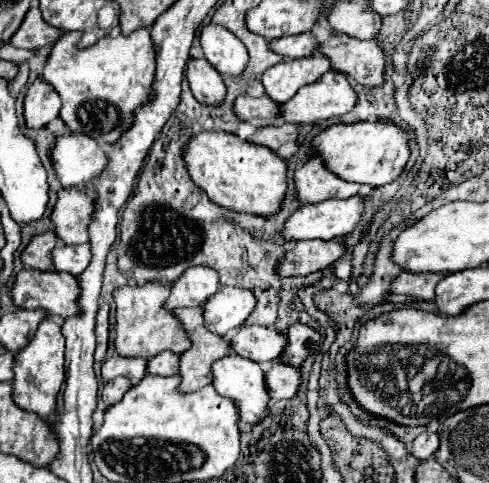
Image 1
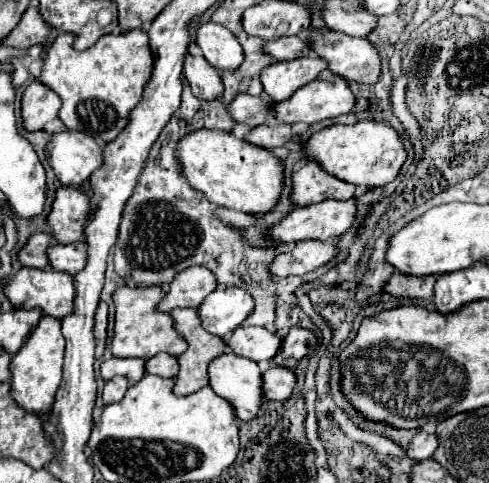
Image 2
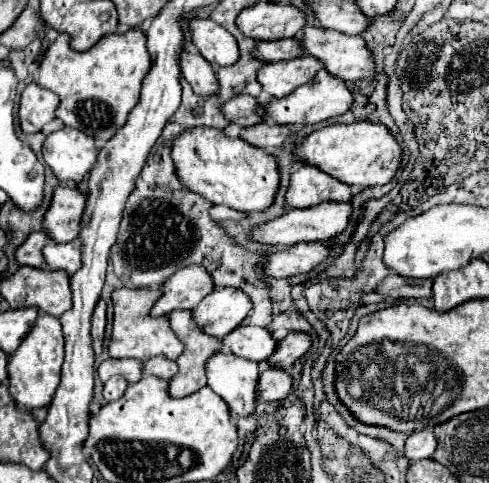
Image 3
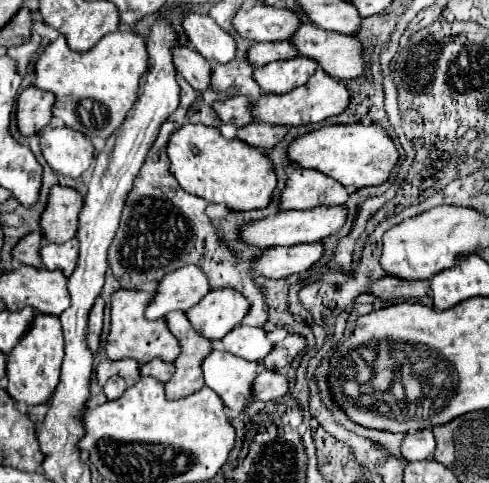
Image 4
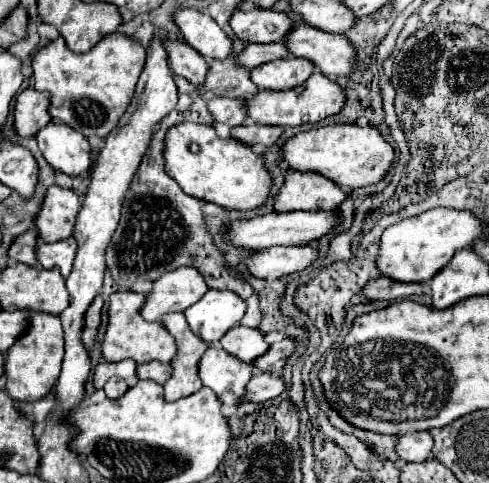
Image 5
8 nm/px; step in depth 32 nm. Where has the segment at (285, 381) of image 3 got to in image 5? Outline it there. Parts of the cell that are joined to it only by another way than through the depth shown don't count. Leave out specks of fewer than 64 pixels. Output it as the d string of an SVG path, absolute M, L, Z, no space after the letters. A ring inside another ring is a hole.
M258 372L246 386L246 400L250 402L266 402L278 398L286 390L282 376L274 376L268 372Z

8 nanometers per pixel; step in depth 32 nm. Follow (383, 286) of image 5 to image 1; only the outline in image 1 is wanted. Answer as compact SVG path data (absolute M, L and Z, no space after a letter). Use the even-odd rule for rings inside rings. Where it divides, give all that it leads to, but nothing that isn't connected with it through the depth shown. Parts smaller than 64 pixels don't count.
M402 272L394 282L392 282L392 292L394 294L406 294L406 296L416 296L424 302L432 302L434 300L434 288L436 284L444 278L444 272Z

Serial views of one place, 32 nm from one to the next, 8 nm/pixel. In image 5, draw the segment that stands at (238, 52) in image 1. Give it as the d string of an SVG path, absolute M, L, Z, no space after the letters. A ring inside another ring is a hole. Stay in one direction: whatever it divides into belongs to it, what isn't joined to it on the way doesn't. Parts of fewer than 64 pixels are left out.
M186 8L178 10L174 20L180 26L186 42L206 60L226 60L232 56L232 40L220 30L208 12Z

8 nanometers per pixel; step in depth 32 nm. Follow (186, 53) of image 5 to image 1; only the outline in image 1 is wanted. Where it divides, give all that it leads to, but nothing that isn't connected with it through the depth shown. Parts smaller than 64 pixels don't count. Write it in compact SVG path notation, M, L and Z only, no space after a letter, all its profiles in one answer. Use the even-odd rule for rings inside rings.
M190 58L186 64L186 76L190 82L190 90L194 98L200 104L206 106L216 106L224 102L226 96L226 84L222 76L208 64L208 60L194 60Z

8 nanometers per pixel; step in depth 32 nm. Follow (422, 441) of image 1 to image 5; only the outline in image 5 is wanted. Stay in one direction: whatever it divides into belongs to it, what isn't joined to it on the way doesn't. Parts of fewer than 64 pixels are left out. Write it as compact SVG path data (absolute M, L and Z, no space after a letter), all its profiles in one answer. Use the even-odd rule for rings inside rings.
M408 432L400 436L396 446L398 456L406 462L422 462L432 458L432 434L430 432Z

